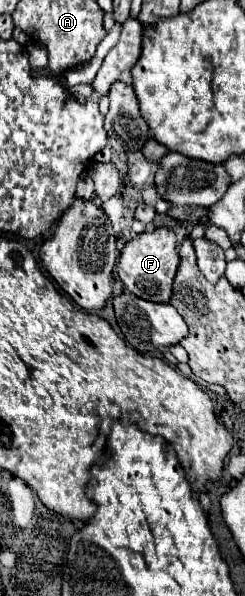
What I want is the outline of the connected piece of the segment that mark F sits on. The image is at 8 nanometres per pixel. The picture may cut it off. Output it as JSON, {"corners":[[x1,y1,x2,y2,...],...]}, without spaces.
{"corners":[[157,228,153,232,143,232,125,244,119,264,117,264,117,272,123,286,131,294,143,300,169,302,171,284,173,284,177,266,179,266,179,254,175,250,175,232,169,228]]}

